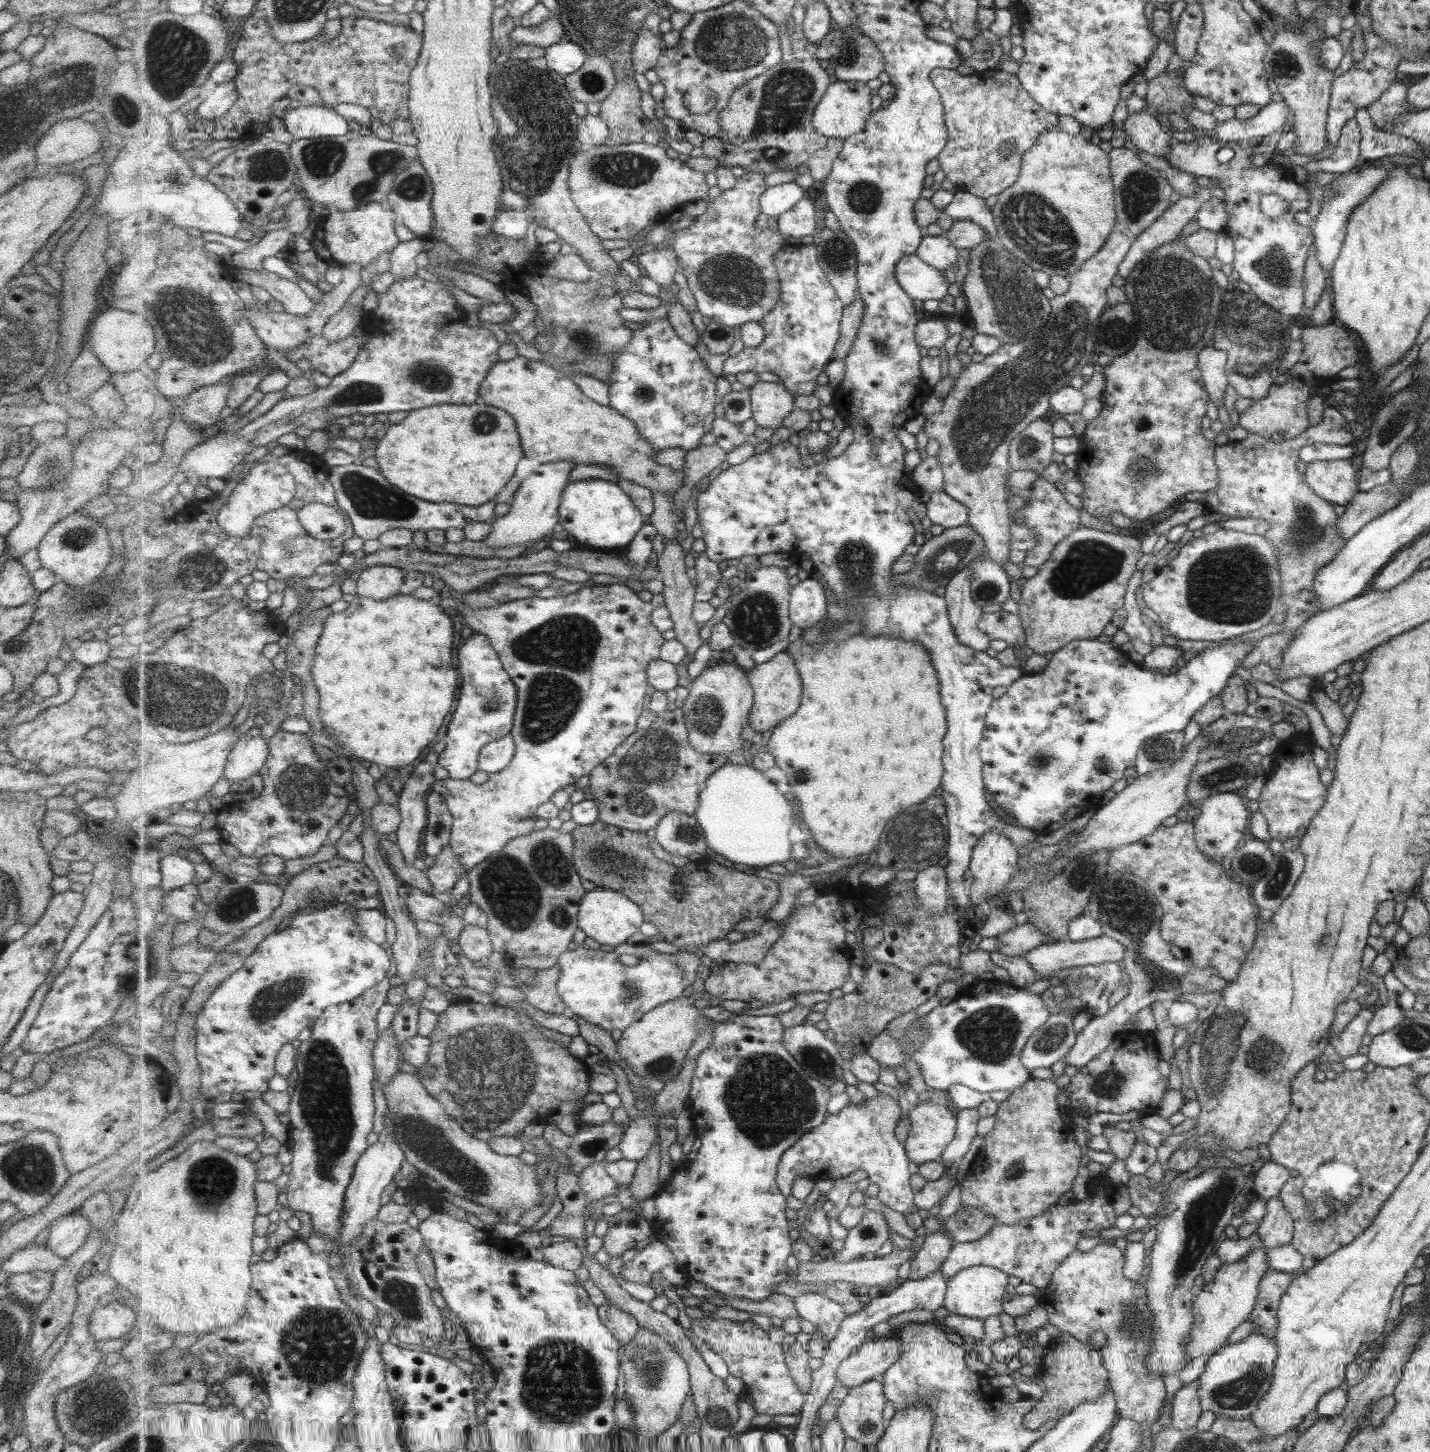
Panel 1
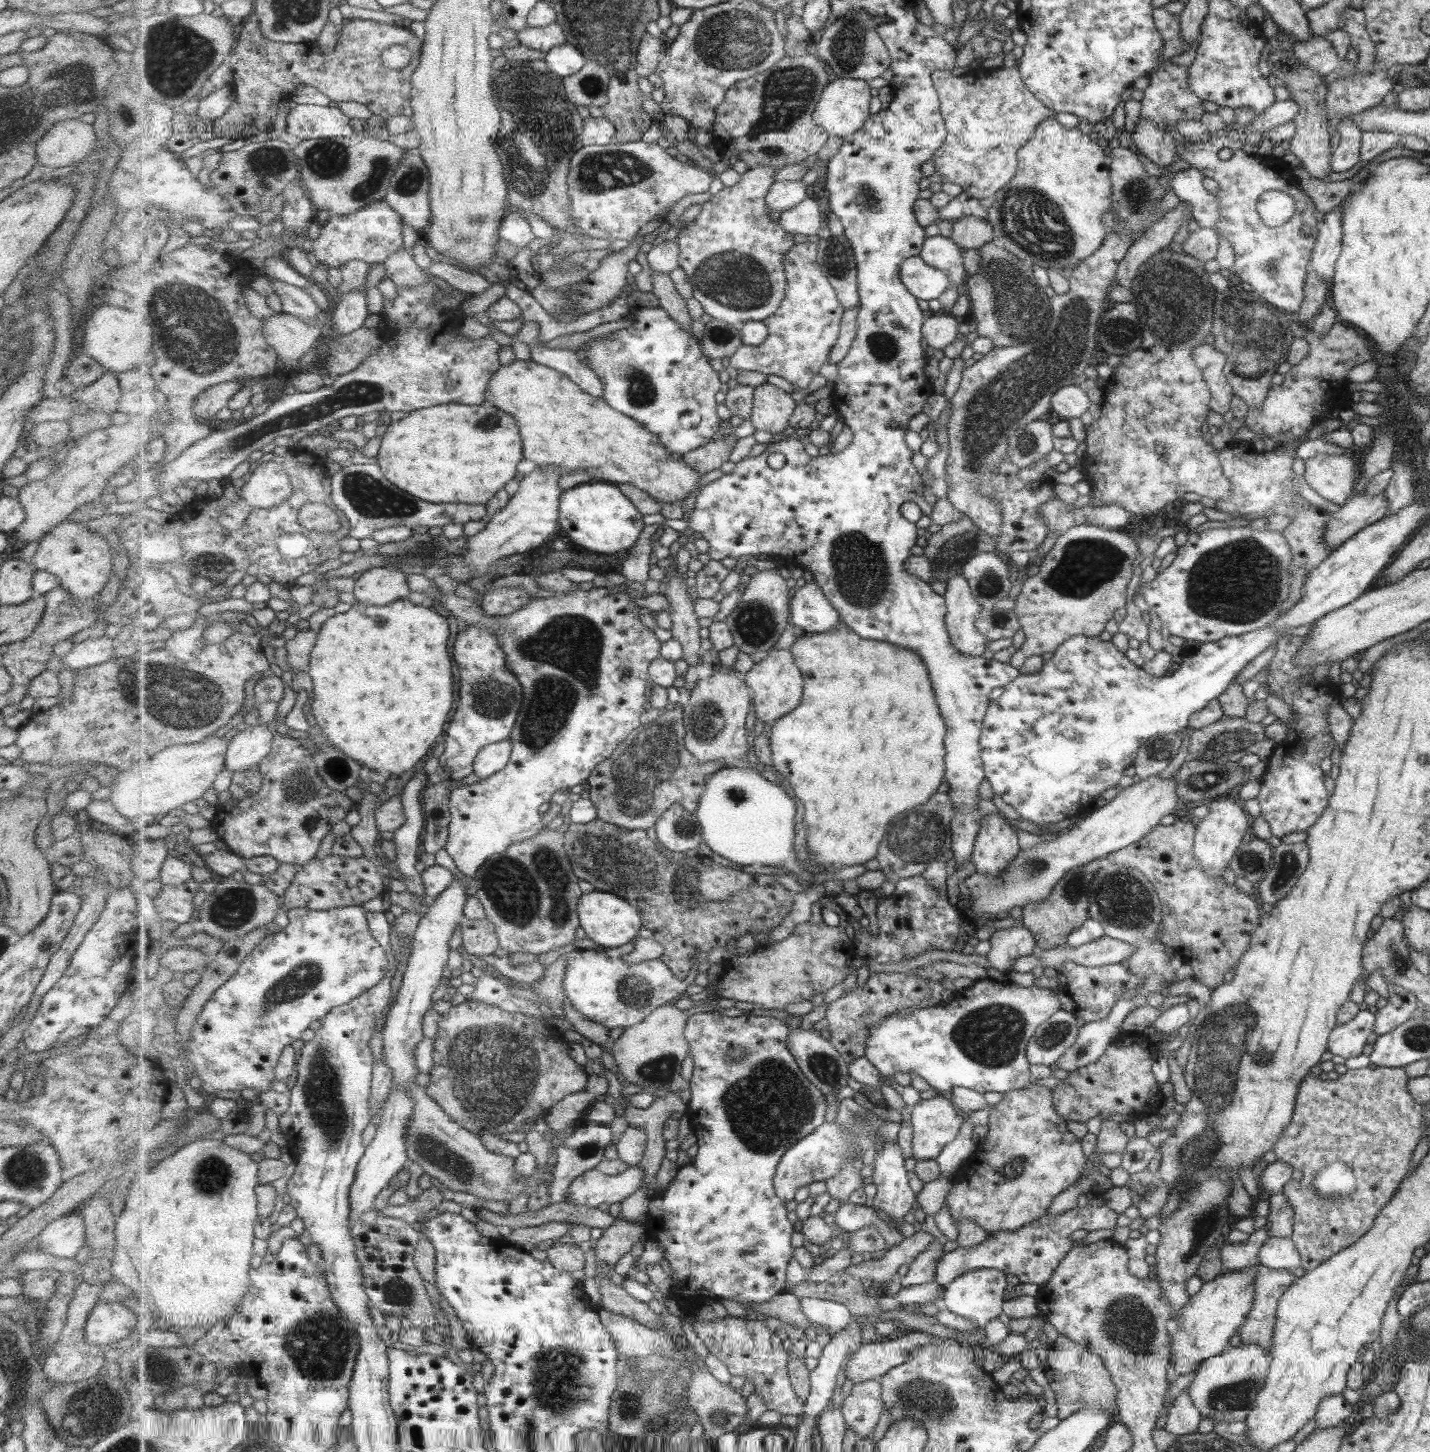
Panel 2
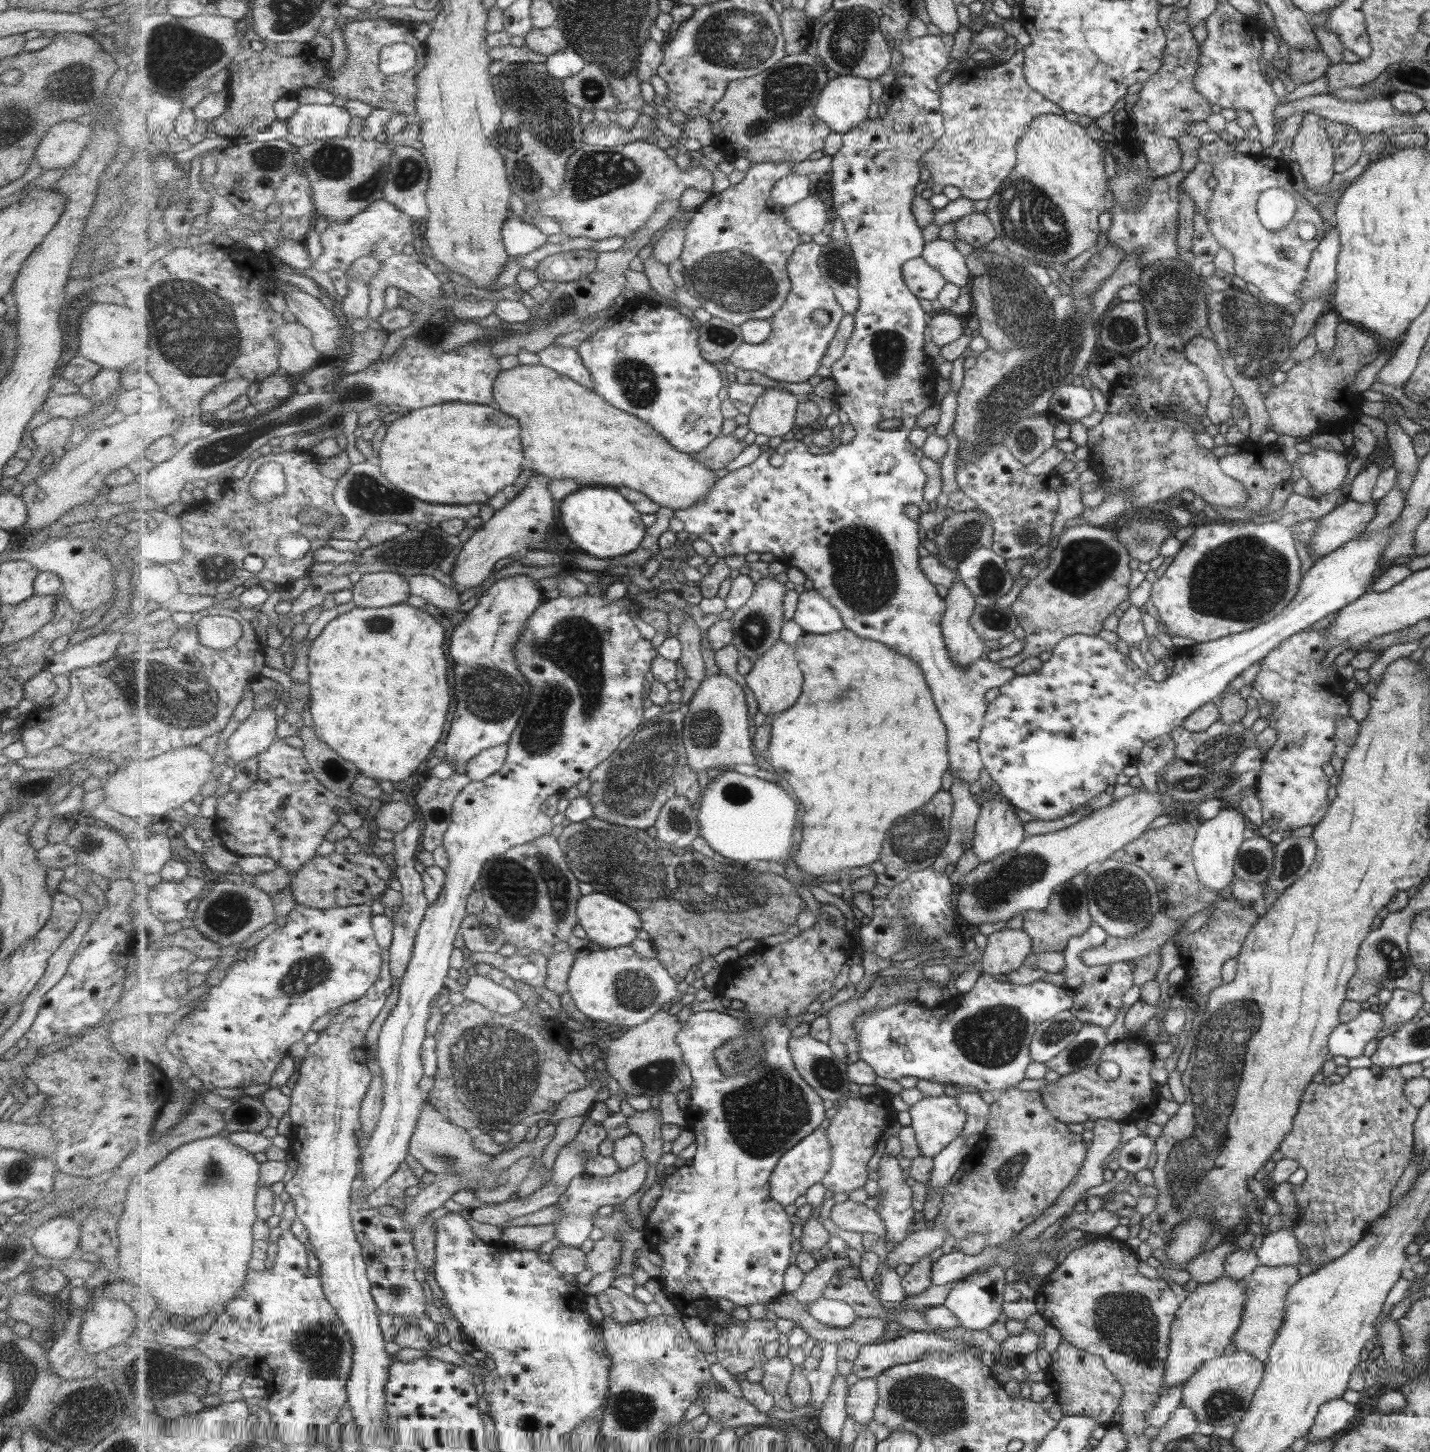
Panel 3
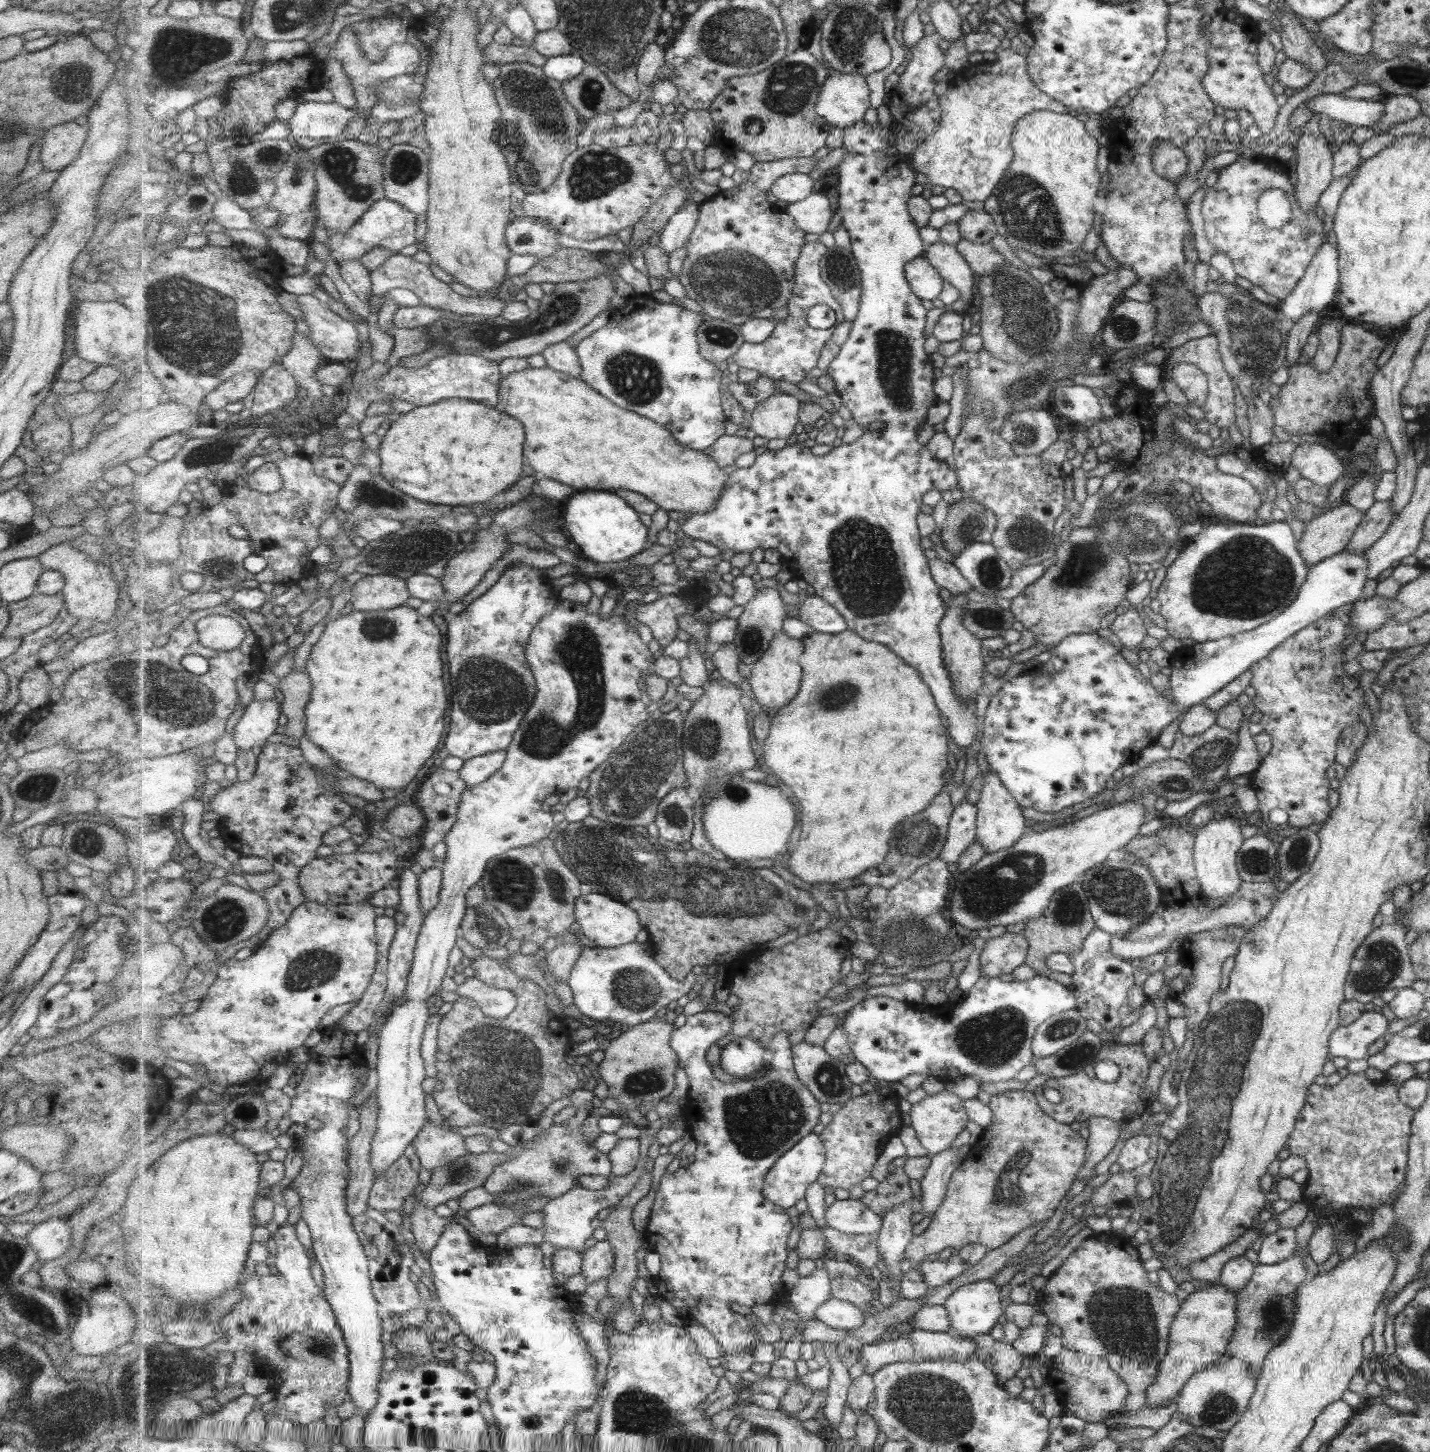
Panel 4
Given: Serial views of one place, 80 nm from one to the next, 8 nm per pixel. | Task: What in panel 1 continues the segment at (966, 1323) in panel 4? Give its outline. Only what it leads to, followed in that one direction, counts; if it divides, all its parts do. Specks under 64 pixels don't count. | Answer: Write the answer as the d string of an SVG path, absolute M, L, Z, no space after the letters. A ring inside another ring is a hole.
M968 1266L946 1280L946 1291L942 1304L950 1314L983 1320L998 1315L1001 1310L1001 1296L1005 1294L1007 1274L992 1266Z

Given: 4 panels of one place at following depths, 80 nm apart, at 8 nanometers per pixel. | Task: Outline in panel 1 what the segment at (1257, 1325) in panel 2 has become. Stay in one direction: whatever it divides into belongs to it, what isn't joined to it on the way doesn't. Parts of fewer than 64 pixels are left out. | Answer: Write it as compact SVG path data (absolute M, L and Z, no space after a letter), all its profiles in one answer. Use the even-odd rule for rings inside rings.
M1269 1268L1260 1281L1255 1308L1250 1313L1255 1330L1251 1333L1261 1333L1273 1337L1278 1325L1277 1312L1280 1298L1284 1296L1289 1284L1292 1284L1289 1273L1277 1272Z

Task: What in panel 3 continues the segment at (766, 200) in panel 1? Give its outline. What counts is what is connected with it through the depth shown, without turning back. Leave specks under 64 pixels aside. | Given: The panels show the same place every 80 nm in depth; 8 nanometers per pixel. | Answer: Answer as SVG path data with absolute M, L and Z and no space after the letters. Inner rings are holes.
M789 174L776 182L772 194L772 204L779 210L787 209L813 194L813 183L807 176Z

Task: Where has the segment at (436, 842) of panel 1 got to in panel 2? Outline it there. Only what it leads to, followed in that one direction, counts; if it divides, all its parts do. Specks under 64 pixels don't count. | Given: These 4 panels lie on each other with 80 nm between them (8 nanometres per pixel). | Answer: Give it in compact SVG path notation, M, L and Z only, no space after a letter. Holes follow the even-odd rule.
M434 779L424 790L422 802L426 816L422 851L437 854L439 850L446 849L450 837L449 827L452 823L450 809L450 786L471 784L471 780L443 781Z

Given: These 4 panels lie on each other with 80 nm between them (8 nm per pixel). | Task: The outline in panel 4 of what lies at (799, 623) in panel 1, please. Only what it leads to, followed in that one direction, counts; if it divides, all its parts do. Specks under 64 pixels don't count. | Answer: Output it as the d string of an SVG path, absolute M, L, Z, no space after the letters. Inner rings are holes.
M816 593L805 598L797 618L823 634L839 634L849 629L845 616Z

